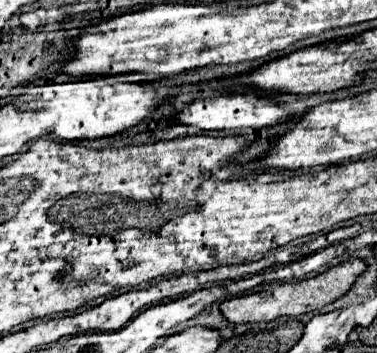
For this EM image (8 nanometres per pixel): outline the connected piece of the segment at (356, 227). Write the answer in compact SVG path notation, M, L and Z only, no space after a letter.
M355 223L348 227L333 230L325 235L326 241L329 245L332 245L336 242L340 243L340 241L344 241L346 239L355 237L356 235L358 235L360 230L361 230L361 225L358 223Z

